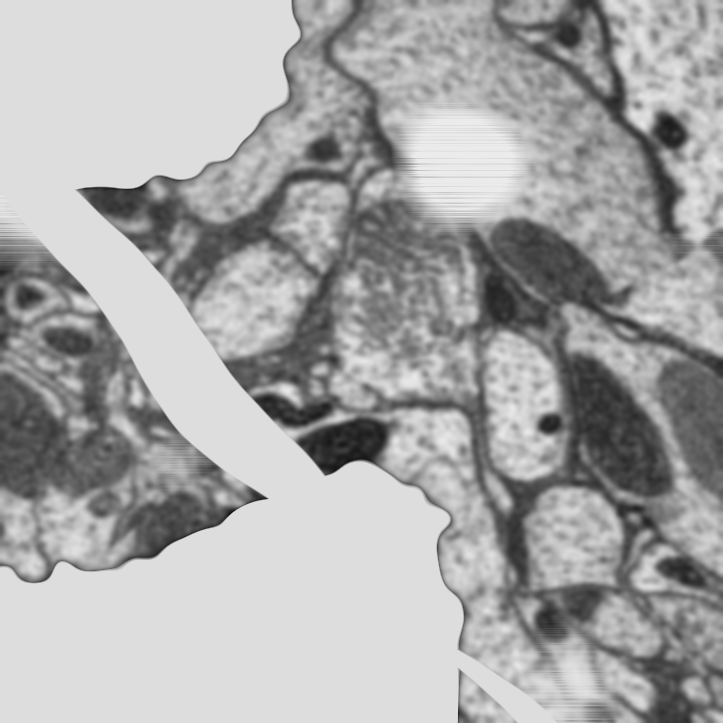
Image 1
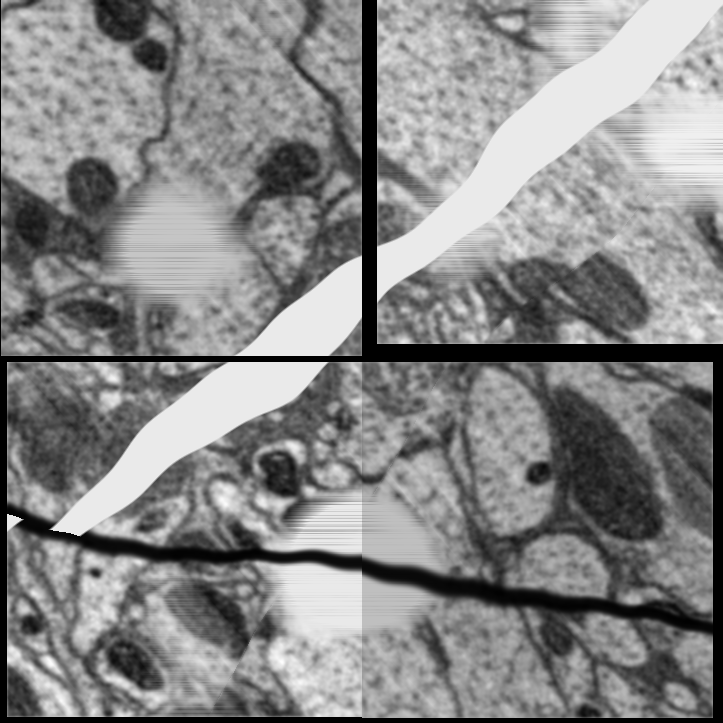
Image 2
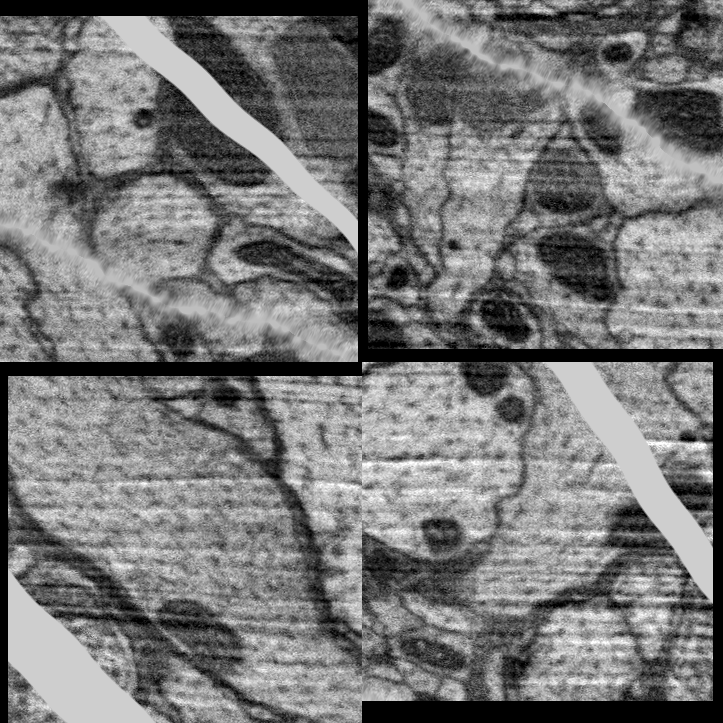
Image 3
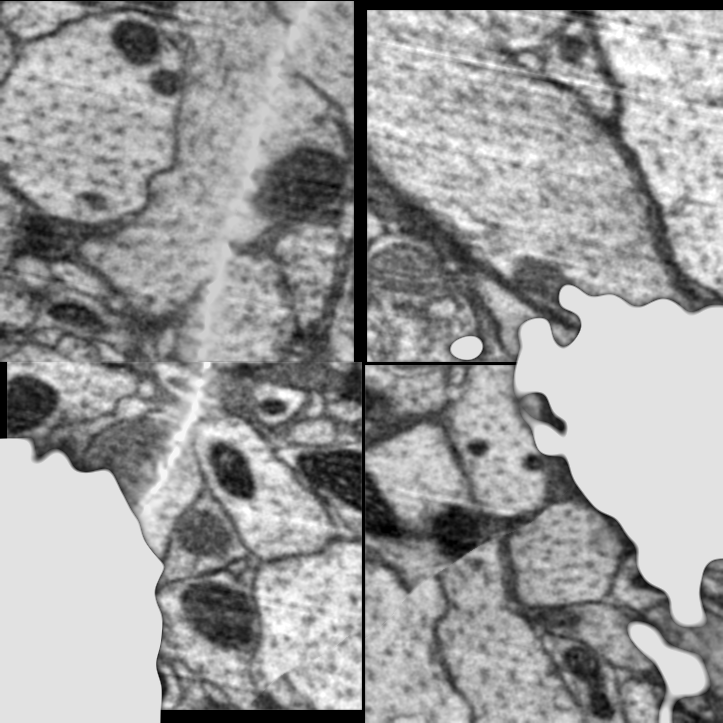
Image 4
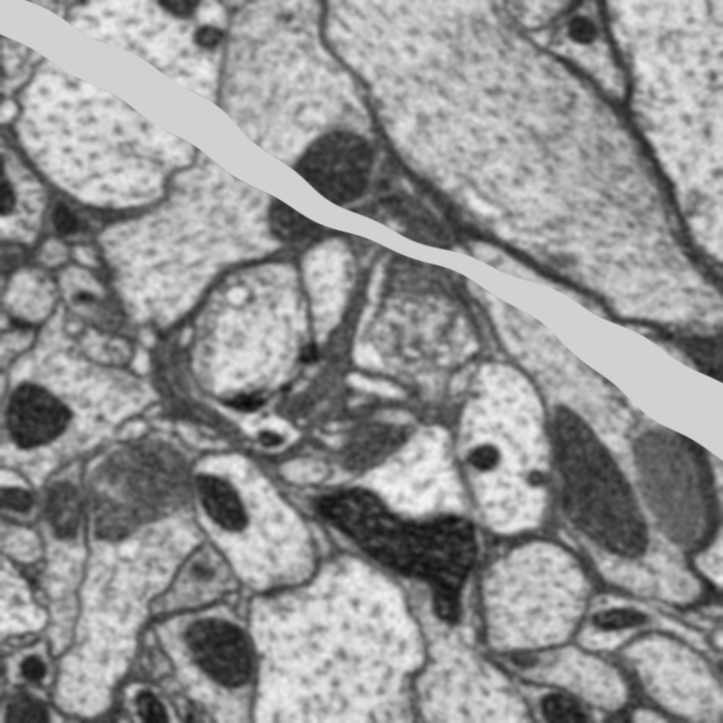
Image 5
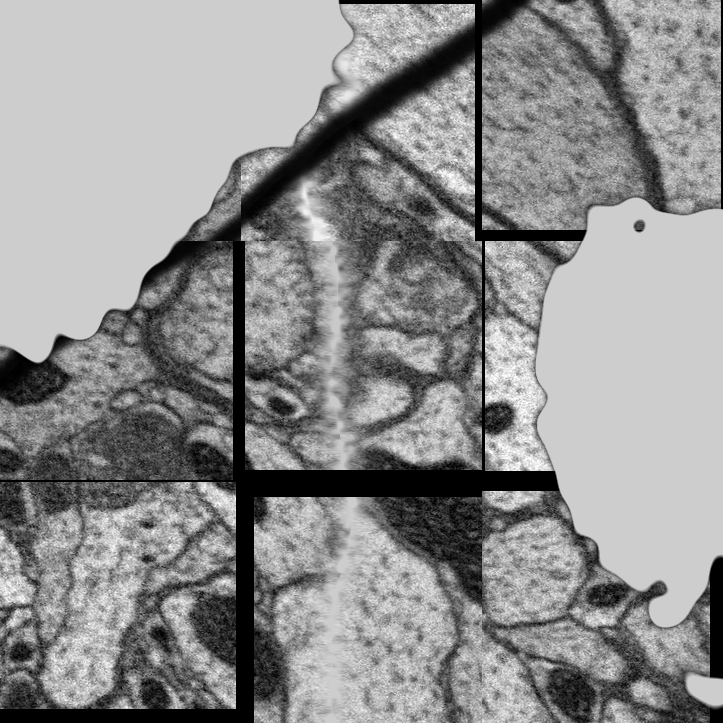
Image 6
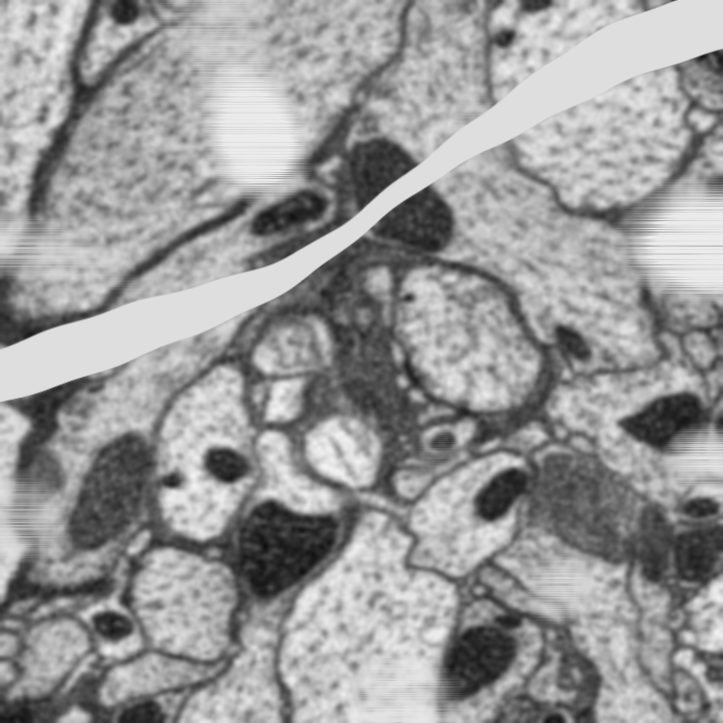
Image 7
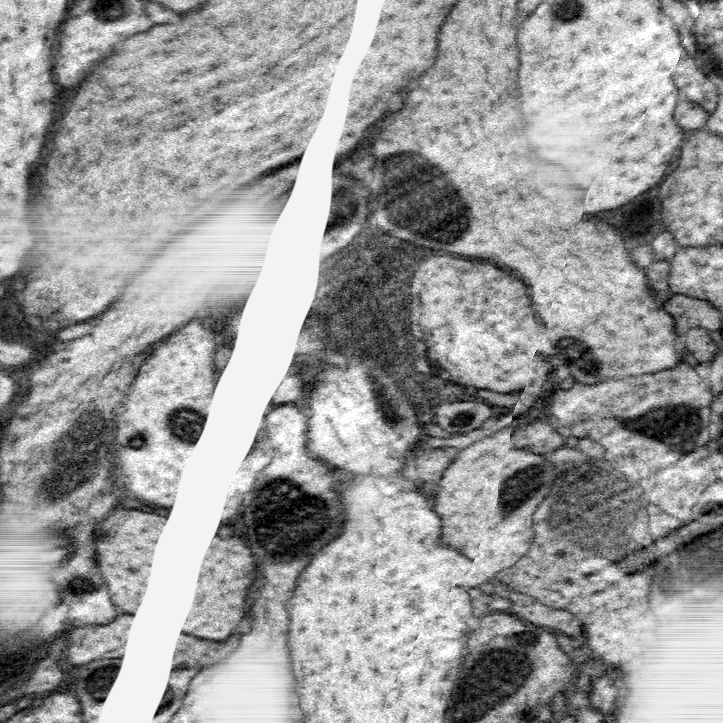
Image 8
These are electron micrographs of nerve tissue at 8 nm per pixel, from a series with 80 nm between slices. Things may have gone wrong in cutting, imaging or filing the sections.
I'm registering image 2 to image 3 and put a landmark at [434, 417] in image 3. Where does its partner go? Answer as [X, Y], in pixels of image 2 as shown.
[79, 57]

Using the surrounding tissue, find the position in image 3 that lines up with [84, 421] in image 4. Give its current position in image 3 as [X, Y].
[454, 57]

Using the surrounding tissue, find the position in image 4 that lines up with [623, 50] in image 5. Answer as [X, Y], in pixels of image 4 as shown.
[617, 65]

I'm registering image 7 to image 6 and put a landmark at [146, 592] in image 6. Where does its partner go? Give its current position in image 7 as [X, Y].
[569, 624]

